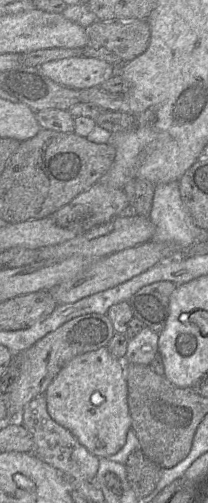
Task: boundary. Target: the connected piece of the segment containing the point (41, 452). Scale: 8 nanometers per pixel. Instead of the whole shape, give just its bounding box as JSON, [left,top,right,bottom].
[18,395,99,482]

